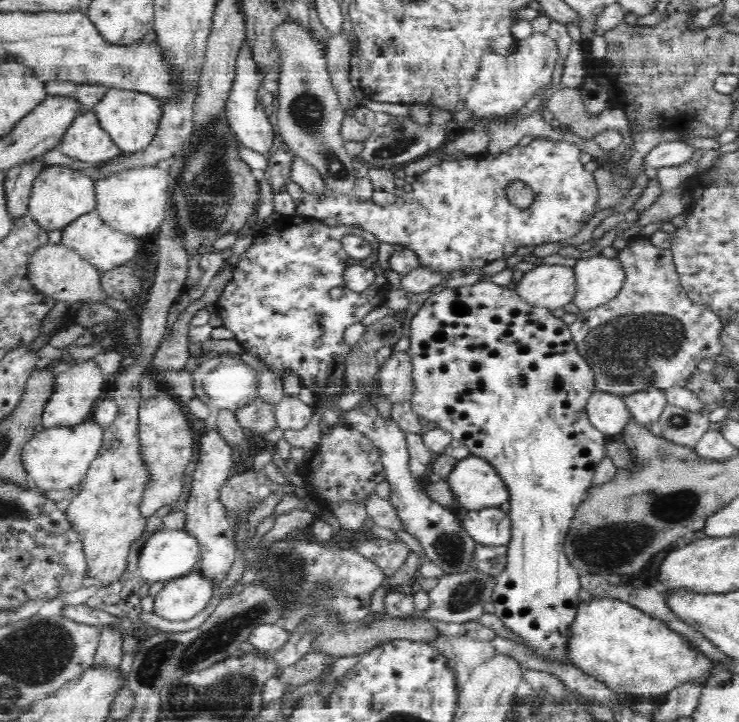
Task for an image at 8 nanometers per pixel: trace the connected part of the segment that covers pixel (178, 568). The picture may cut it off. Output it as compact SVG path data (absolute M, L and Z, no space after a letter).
M163 528L154 532L146 542L143 543L139 551L138 573L139 577L146 581L164 581L191 573L197 569L201 555L200 542L188 531L172 530L172 528Z

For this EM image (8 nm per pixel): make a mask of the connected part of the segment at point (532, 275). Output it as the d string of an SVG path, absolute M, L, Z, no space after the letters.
M540 264L525 272L517 288L528 303L559 309L574 302L579 291L579 281L575 267Z

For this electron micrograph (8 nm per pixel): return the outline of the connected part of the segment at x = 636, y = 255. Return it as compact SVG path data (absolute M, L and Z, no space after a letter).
M639 235L619 251L618 257L627 269L627 279L619 295L598 307L578 311L575 322L569 325L578 352L591 364L600 391L626 395L650 386L662 389L684 386L702 358L720 355L716 332L721 317L688 299L679 279L673 252L656 247L650 239L651 236Z

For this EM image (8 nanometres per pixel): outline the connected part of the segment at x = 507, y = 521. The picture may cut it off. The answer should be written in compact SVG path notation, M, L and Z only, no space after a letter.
M485 507L460 513L465 532L476 542L508 546L512 542L512 517L500 507Z

